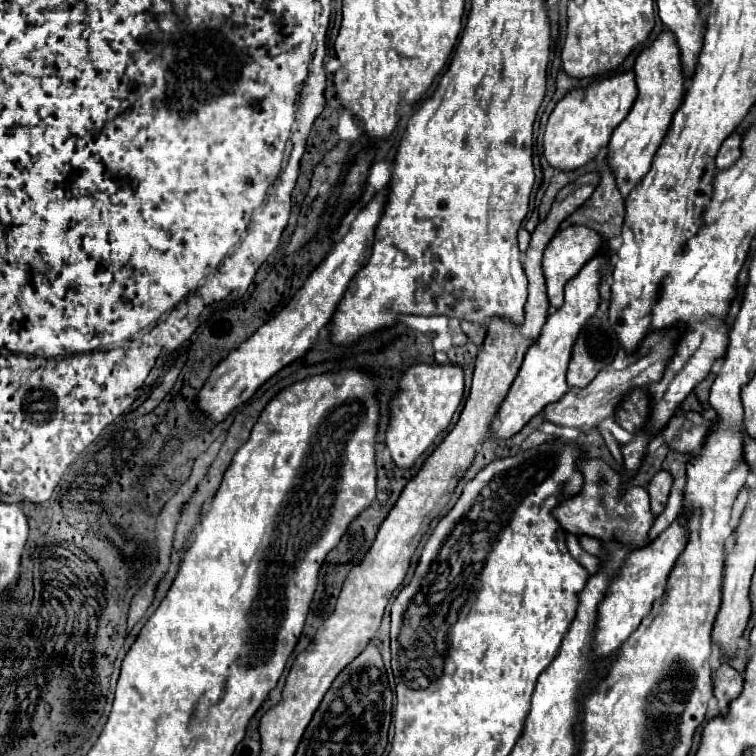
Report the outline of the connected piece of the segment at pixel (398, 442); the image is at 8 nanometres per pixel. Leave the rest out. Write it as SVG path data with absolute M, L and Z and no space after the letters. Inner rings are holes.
M426 365L410 367L400 379L400 391L392 399L392 417L386 431L386 447L400 469L410 469L416 459L448 429L464 393L464 373L460 365Z

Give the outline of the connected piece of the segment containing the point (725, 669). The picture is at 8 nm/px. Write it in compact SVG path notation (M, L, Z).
M722 663L712 677L712 685L714 685L714 697L718 699L720 711L724 711L728 707L728 701L732 697L740 695L742 689L742 675L730 667L728 663Z

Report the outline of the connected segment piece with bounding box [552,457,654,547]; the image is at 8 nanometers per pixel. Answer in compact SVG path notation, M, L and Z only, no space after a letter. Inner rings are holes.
M580 459L578 469L584 477L584 485L580 493L574 497L560 497L560 505L552 511L560 527L574 535L592 535L600 541L604 539L620 539L626 543L632 543L634 547L642 547L648 543L648 529L654 521L650 513L650 499L648 491L644 487L628 485L622 489L622 475L602 459ZM600 483L604 485L600 487Z

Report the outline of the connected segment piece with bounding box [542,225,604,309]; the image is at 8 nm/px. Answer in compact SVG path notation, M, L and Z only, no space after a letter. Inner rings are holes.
M580 225L566 227L566 229L558 231L552 237L548 247L544 249L544 259L542 259L542 273L544 273L546 281L548 281L548 299L550 299L552 307L558 309L562 305L562 301L564 301L564 285L584 267L584 263L590 257L600 253L602 245L604 245L604 239L594 229L580 227Z

